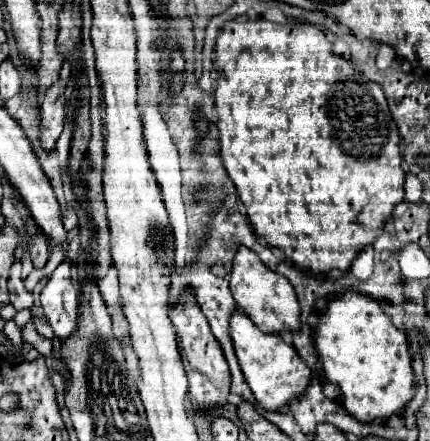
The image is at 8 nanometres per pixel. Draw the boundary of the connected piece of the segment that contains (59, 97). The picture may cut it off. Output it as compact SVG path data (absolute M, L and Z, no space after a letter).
M57 80L43 96L39 140L47 152L55 150L55 142L59 140L65 124L65 86L65 80Z

